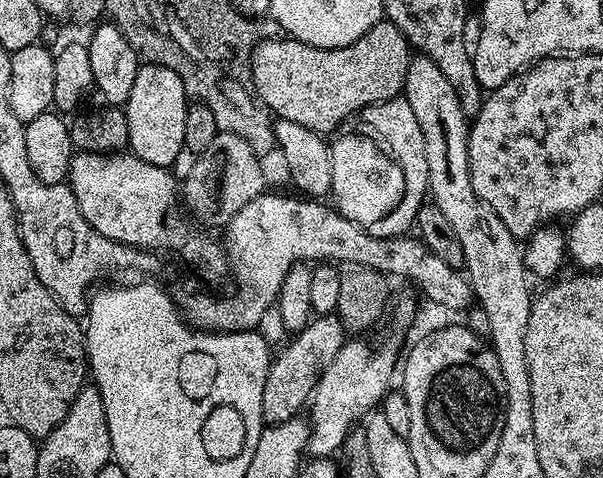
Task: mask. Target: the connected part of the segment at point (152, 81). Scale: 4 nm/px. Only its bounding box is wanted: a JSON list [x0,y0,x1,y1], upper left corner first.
[123,64,187,167]

